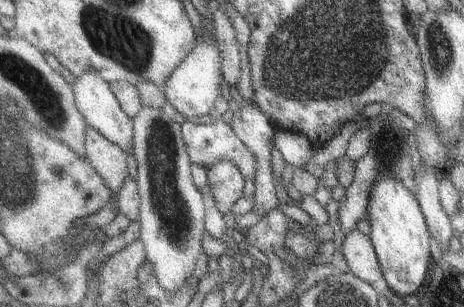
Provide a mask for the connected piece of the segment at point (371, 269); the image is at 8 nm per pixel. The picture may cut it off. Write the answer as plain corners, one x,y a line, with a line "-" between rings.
356,228
346,234
340,250
350,268
350,272
368,284
383,279
383,274
368,235
363,235

